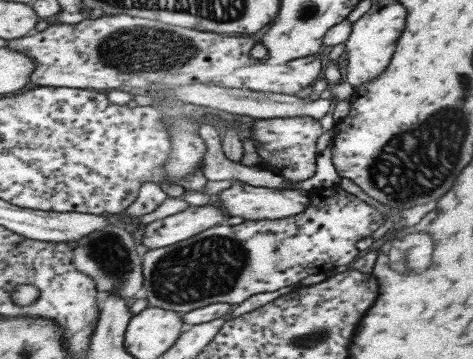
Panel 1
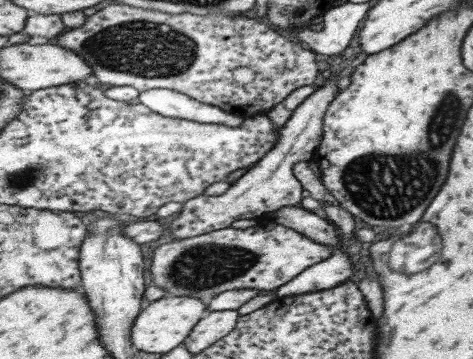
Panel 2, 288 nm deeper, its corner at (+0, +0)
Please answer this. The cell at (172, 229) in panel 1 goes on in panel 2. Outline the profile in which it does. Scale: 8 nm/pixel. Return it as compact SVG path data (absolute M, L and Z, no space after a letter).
M319 82L315 86L315 92L307 96L291 114L291 118L285 122L281 128L279 140L273 150L269 150L253 168L247 168L247 172L233 182L221 196L197 196L181 204L181 212L177 218L169 224L165 230L165 240L185 240L193 238L199 234L207 234L213 230L223 230L229 228L231 222L235 220L247 220L247 218L257 218L261 220L265 212L279 210L283 206L293 206L301 204L303 198L303 186L295 180L291 174L291 166L299 160L311 160L315 156L315 150L321 144L321 134L323 134L323 116L327 106L335 98L335 82Z

